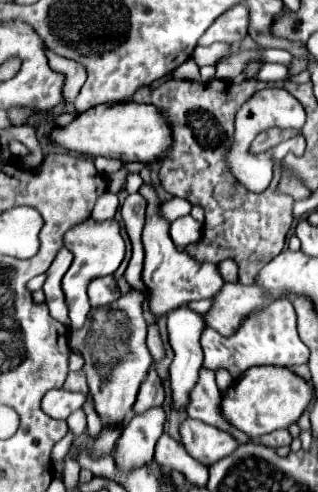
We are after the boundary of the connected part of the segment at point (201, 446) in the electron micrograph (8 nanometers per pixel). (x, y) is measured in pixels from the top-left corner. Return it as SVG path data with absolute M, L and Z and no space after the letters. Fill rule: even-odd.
M191 418L181 422L179 434L185 450L205 466L211 466L223 456L229 456L229 452L233 452L233 448L239 444L229 432Z

